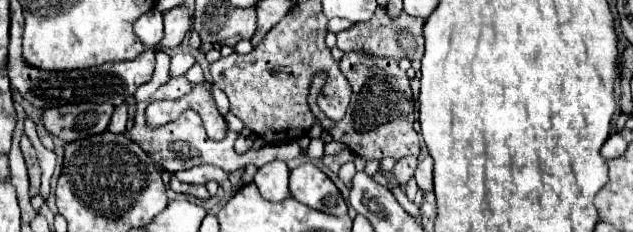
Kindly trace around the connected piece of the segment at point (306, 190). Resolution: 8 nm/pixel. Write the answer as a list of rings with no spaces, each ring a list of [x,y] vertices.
[[[303,163],[291,171],[289,179],[291,197],[299,203],[329,213],[347,215],[347,205],[335,183],[313,163]]]

